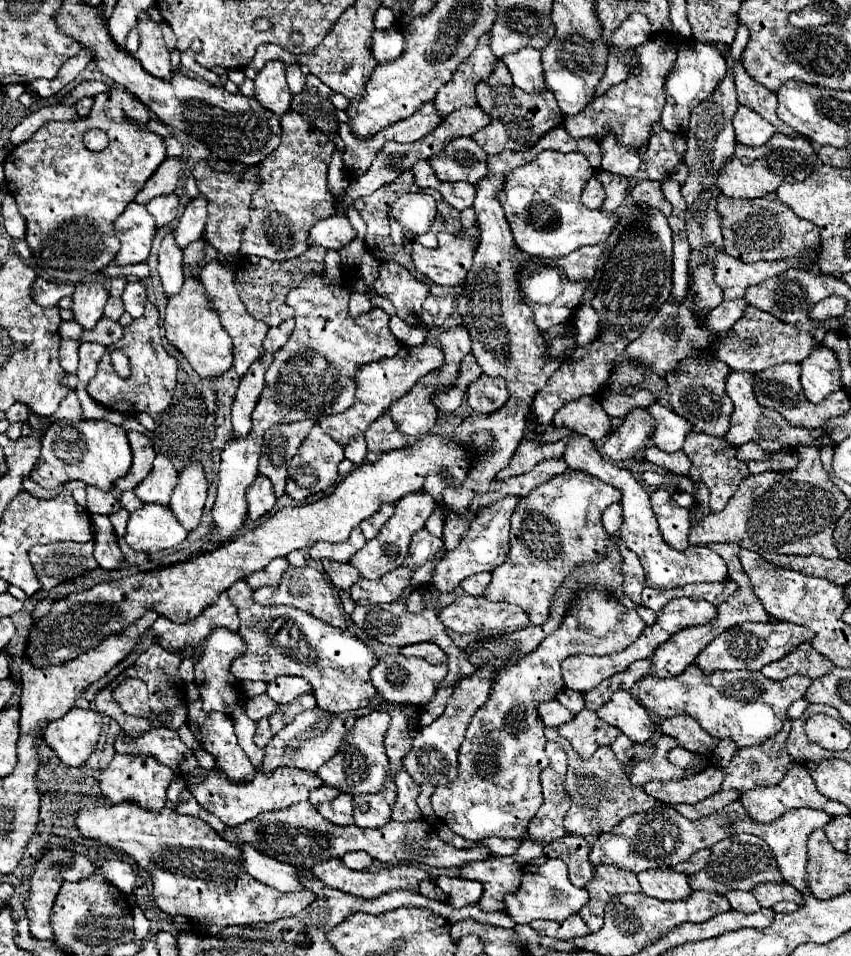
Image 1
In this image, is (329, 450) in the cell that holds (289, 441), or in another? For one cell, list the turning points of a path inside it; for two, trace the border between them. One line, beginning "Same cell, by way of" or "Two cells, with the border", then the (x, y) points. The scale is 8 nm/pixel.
Two cells, with the border (285, 492), (288, 462), (296, 455), (298, 448), (300, 448), (302, 442), (306, 440), (308, 434), (310, 434), (312, 428), (317, 423)

